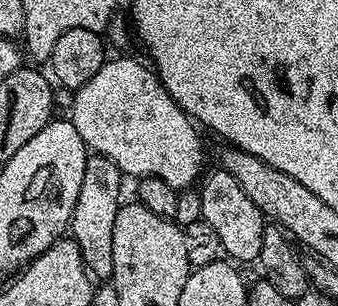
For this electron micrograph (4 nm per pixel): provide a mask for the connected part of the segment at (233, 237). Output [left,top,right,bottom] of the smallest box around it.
[198,167,267,262]

